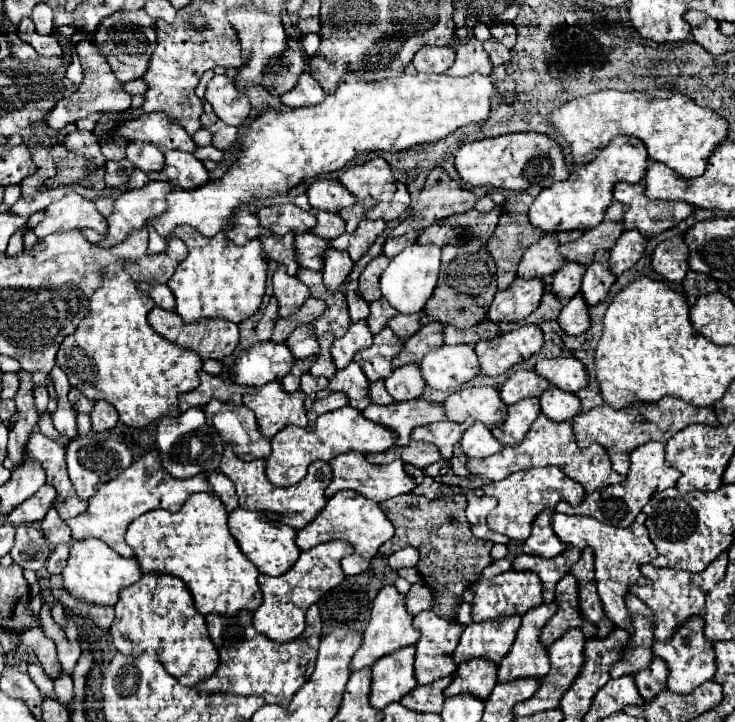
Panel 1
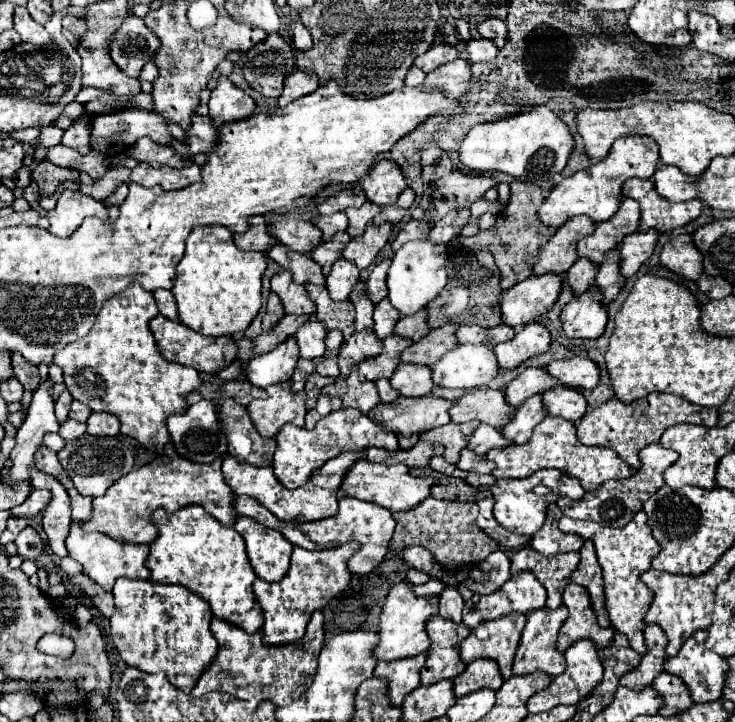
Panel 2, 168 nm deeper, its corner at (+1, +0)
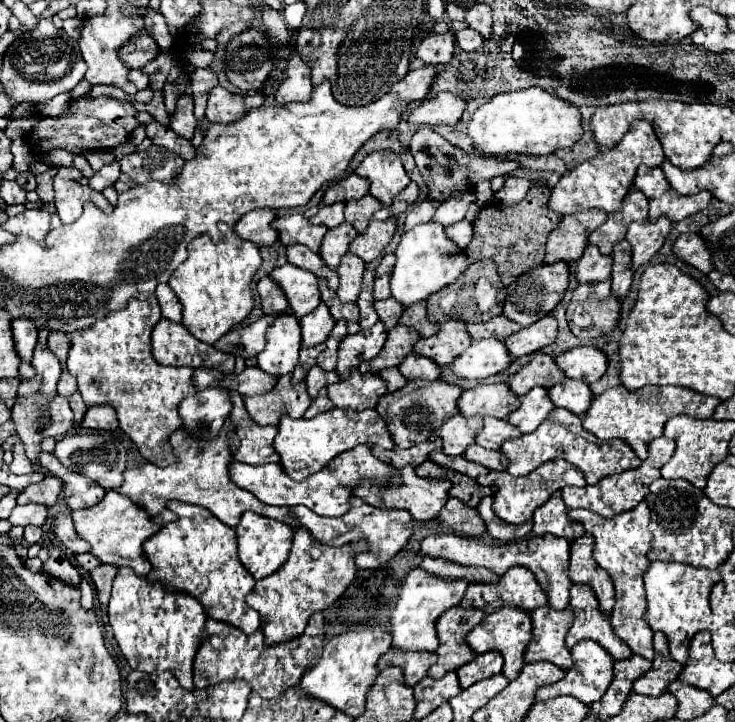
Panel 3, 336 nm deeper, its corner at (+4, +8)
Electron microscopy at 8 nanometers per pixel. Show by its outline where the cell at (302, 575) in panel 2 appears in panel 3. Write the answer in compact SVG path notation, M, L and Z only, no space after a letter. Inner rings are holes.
M295 529L293 547L285 565L273 575L259 579L253 591L247 595L247 603L261 615L263 621L261 629L269 645L299 637L307 625L307 619L313 613L327 609L337 597L343 595L343 591L353 581L357 571L355 567L357 551L365 551L365 541L361 541L361 547L353 543L343 547L331 547L313 541L313 537L305 533L305 529Z

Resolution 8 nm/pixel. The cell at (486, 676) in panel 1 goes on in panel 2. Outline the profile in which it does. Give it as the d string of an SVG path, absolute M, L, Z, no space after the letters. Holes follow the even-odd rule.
M478 659L478 661L470 663L462 675L458 675L454 679L454 693L456 693L456 697L464 697L464 695L484 689L484 687L498 691L502 687L502 683L504 683L504 679L500 675L496 661Z

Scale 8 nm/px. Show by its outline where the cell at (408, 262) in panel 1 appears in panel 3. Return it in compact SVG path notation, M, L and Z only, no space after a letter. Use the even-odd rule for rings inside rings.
M423 223L403 233L395 257L397 263L391 273L391 295L405 307L417 301L425 301L431 293L451 285L467 267L465 253L445 237L443 227L437 223Z

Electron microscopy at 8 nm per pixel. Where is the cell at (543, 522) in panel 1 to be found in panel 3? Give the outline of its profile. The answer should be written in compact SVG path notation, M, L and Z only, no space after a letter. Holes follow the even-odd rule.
M561 491L553 493L545 505L541 505L533 515L533 533L535 535L555 535L567 541L575 541L585 533L583 525L577 521L569 521L567 507L561 499Z

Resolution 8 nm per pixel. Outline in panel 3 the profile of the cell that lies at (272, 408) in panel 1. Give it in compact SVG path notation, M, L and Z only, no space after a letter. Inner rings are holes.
M283 375L277 379L275 387L265 395L245 397L245 407L249 417L259 425L277 425L283 415L291 415L293 419L303 417L311 399L307 395L305 383L291 383L291 375Z

